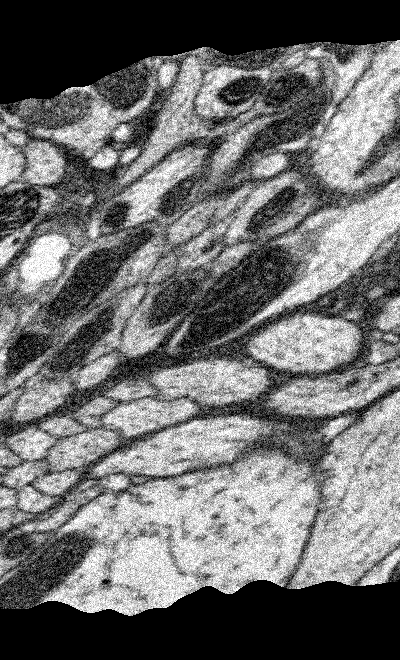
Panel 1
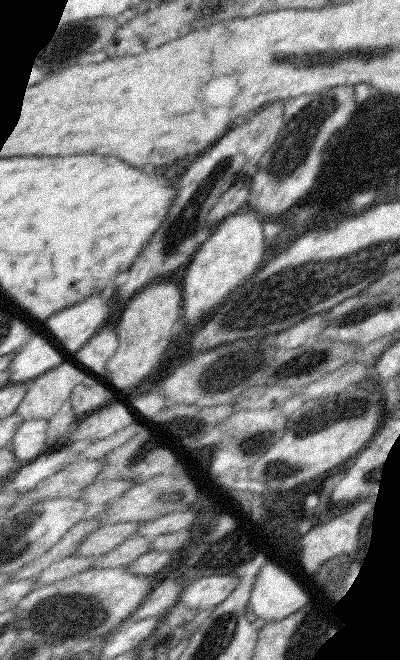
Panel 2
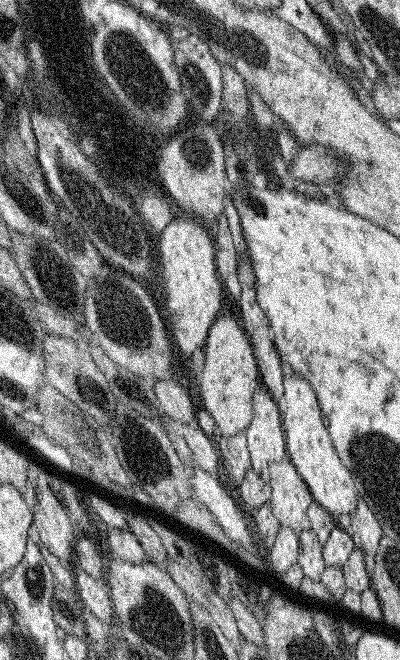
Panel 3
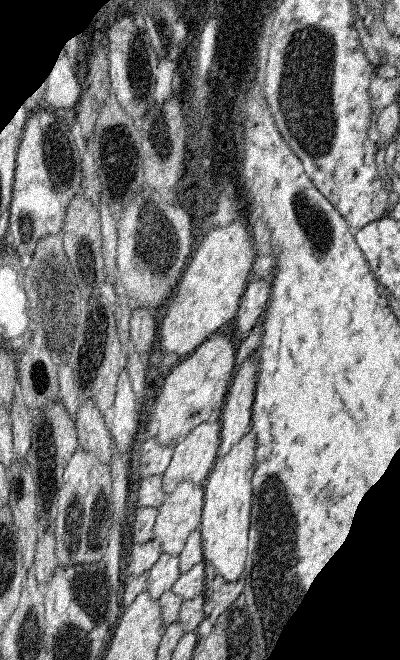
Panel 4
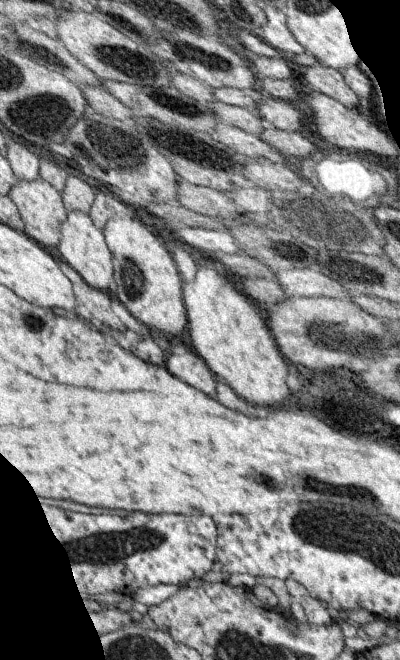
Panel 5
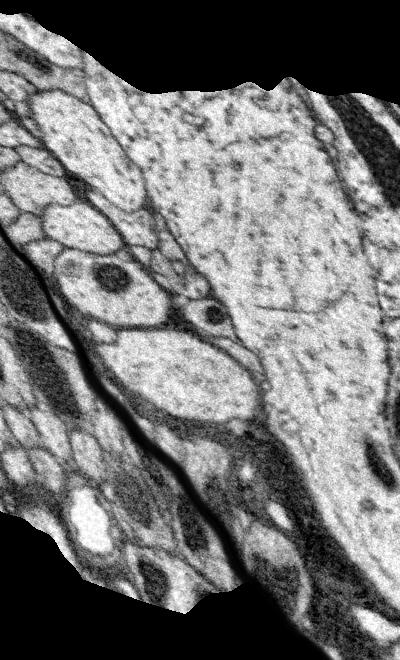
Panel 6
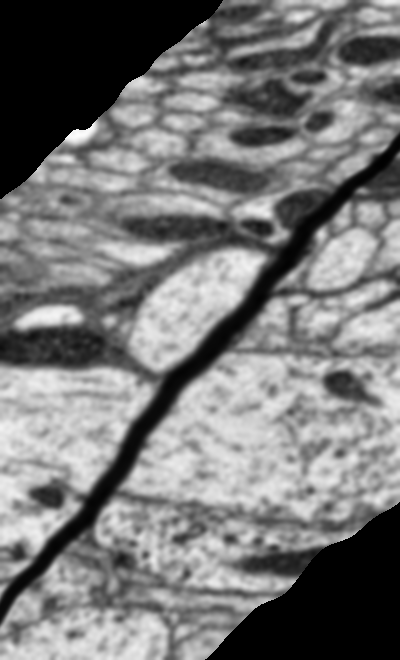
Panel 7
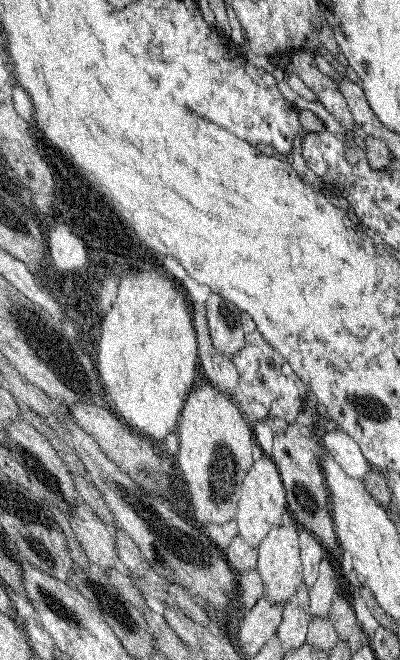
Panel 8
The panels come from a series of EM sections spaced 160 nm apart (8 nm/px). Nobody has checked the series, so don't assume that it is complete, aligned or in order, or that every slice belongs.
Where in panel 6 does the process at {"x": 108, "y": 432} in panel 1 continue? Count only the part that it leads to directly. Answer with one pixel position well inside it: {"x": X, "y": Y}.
{"x": 31, "y": 190}

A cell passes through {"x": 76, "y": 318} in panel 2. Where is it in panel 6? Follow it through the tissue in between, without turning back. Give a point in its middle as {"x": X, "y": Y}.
{"x": 72, "y": 129}

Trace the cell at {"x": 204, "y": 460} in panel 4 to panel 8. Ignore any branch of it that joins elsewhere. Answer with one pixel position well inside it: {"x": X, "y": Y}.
{"x": 263, "y": 502}

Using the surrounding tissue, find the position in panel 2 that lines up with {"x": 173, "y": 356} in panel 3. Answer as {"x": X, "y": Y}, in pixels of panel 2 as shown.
{"x": 196, "y": 368}

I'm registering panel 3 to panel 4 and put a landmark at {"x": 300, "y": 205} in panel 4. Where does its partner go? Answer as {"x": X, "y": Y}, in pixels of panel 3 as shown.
{"x": 201, "y": 178}

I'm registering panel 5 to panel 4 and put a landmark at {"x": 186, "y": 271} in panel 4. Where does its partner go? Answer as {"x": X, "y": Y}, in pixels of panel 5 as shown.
{"x": 258, "y": 345}

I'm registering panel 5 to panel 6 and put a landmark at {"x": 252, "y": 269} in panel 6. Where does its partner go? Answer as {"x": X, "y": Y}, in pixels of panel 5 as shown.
{"x": 141, "y": 403}

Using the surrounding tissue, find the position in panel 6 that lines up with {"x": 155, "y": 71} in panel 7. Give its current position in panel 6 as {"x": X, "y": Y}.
{"x": 7, "y": 499}

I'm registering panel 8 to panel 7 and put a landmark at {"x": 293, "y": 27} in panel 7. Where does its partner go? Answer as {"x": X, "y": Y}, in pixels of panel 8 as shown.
{"x": 15, "y": 598}

